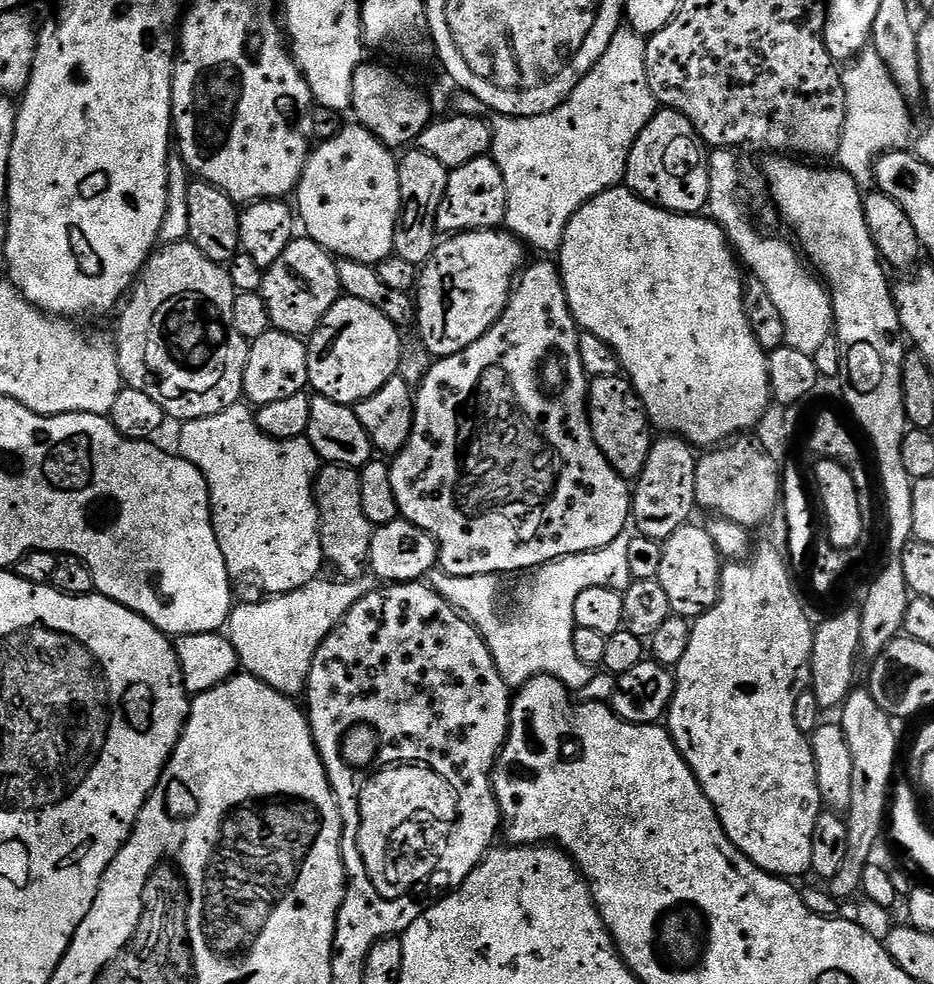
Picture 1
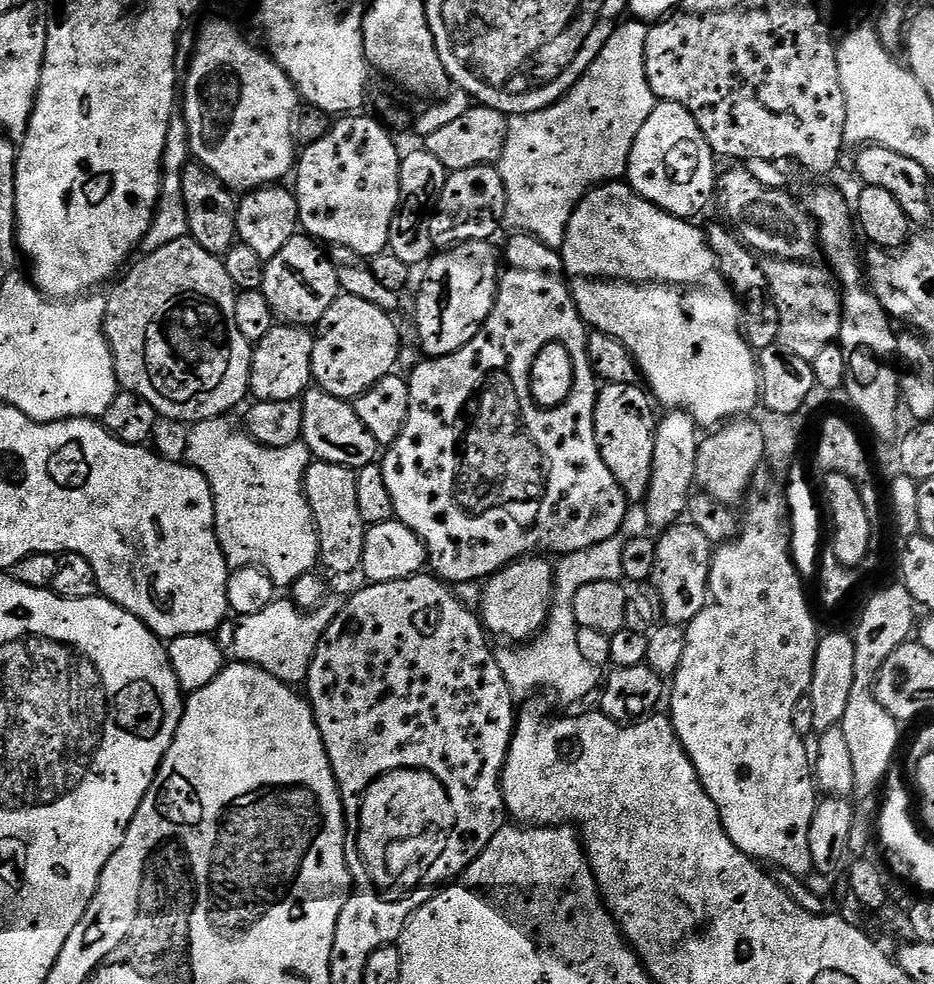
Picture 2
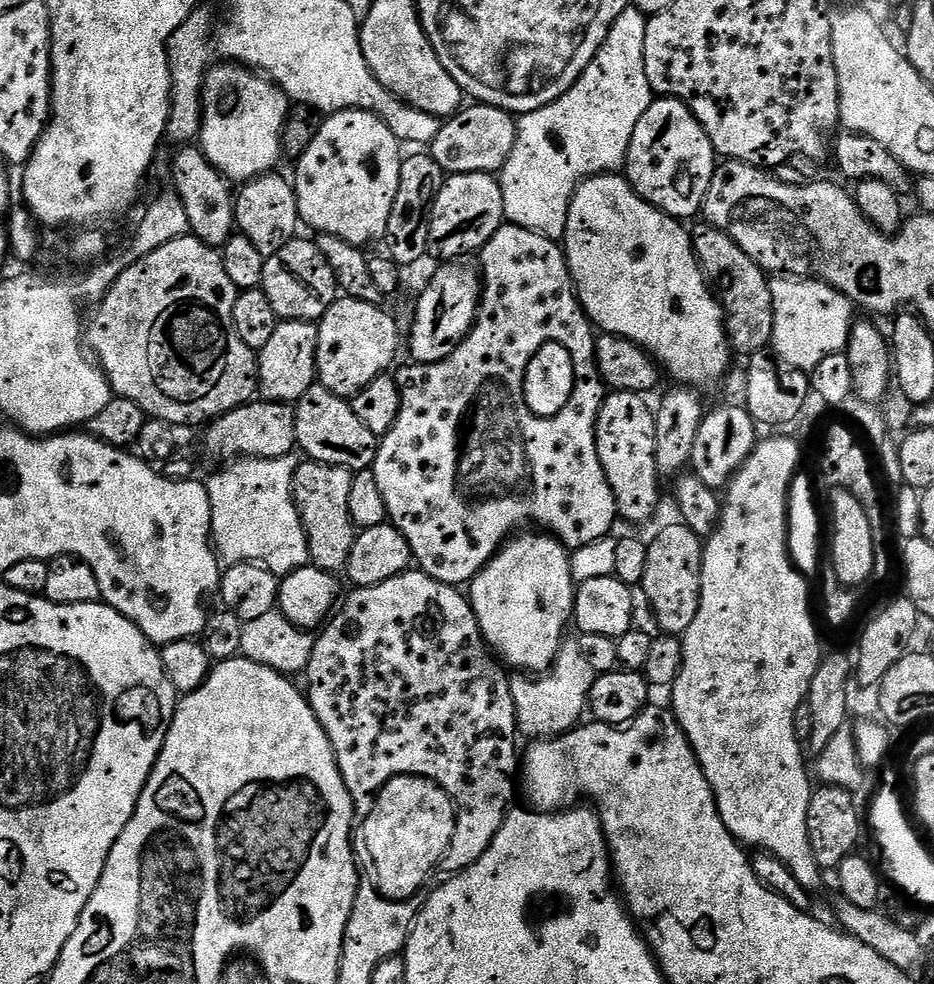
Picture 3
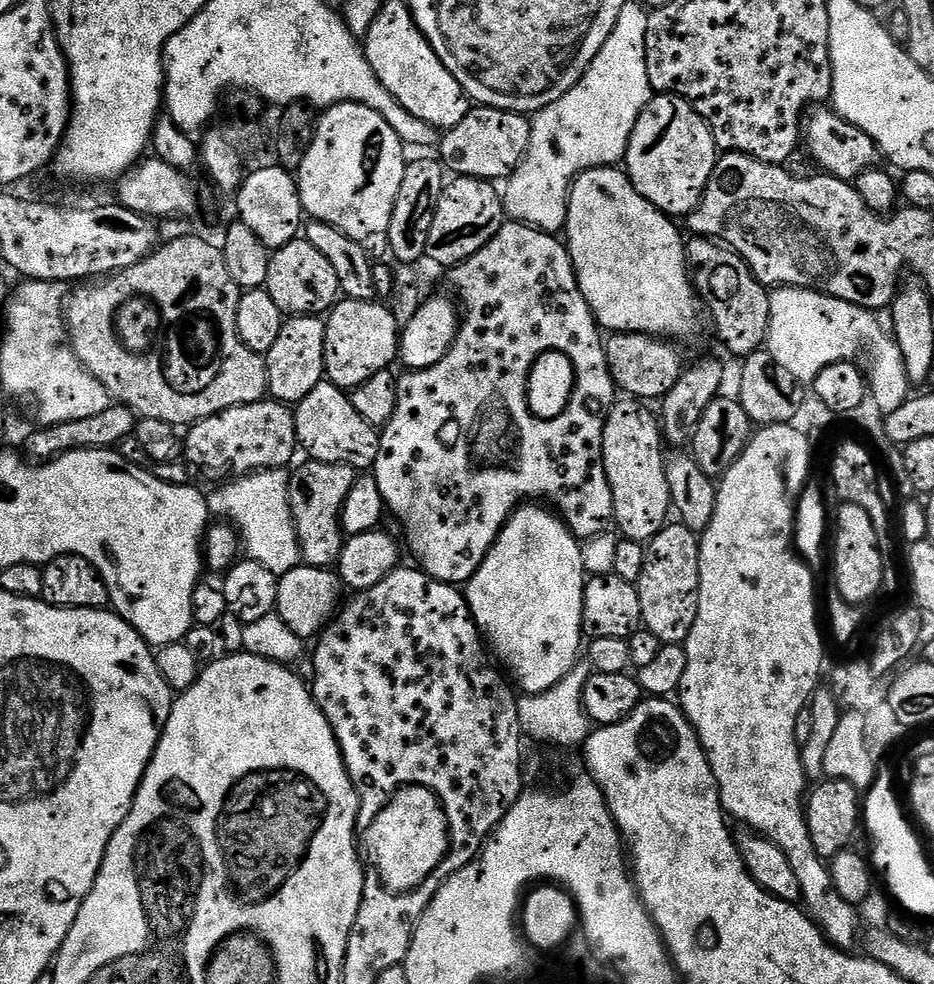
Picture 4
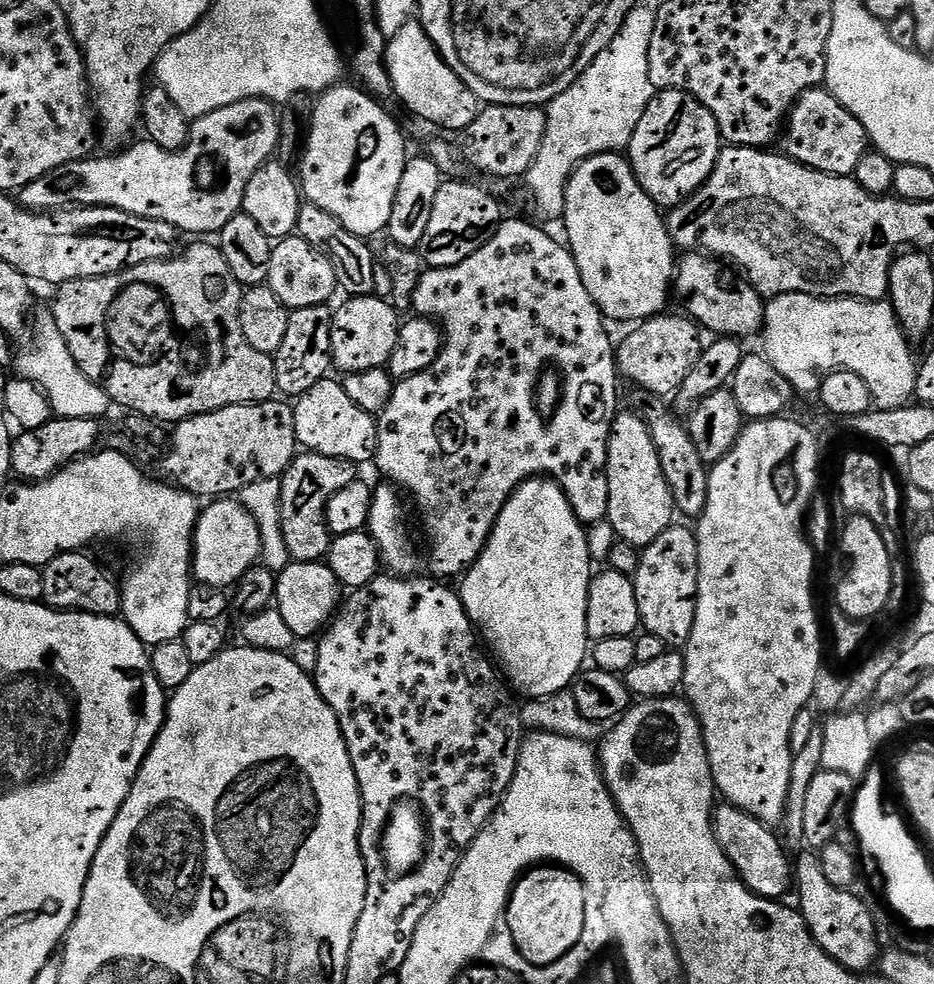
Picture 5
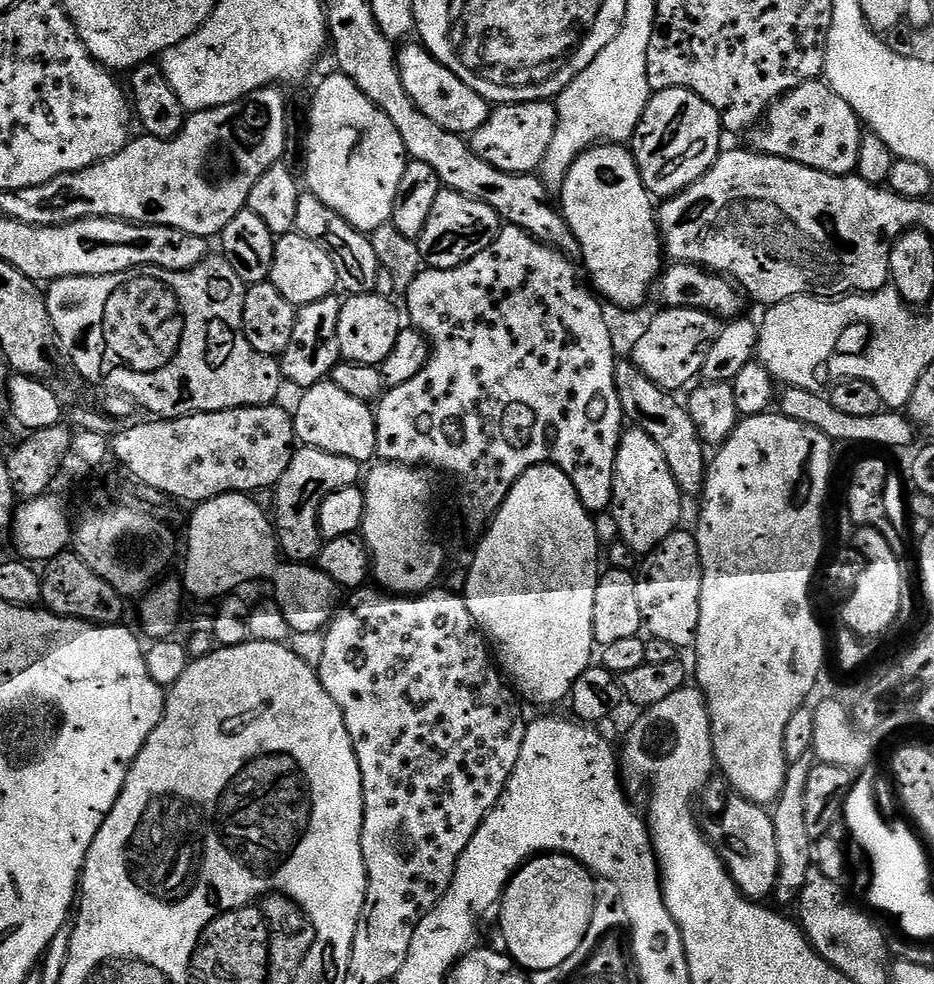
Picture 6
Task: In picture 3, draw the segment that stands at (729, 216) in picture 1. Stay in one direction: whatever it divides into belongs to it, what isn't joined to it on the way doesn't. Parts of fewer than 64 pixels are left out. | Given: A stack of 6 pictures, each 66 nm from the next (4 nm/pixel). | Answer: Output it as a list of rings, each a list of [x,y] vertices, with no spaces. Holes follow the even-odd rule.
[[[780,274],[771,281],[774,302],[774,334],[771,347],[790,366],[811,373],[812,369],[835,352],[844,352],[854,323],[854,305],[837,288],[815,278]]]

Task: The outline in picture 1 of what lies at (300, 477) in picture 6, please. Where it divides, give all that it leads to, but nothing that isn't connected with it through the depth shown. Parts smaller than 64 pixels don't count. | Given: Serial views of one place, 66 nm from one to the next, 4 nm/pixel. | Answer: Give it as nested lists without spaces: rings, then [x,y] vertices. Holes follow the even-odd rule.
[[[324,464],[316,475],[316,505],[320,511],[320,545],[325,561],[337,568],[345,581],[365,575],[374,525],[362,510],[360,474],[355,468],[341,464]]]

